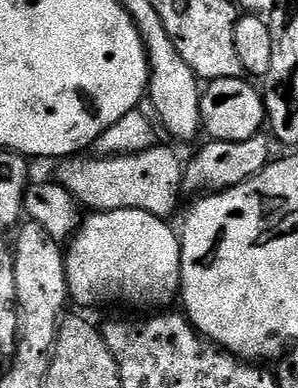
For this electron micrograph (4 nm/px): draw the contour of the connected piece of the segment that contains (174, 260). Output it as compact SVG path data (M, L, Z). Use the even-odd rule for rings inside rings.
M142 209L94 211L83 216L66 247L64 268L73 304L129 303L132 307L164 309L180 289L182 249L171 222Z

